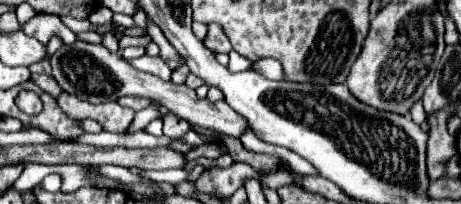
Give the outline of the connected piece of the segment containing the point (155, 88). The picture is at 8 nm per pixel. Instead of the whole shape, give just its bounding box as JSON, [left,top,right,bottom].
[51,40,247,138]

